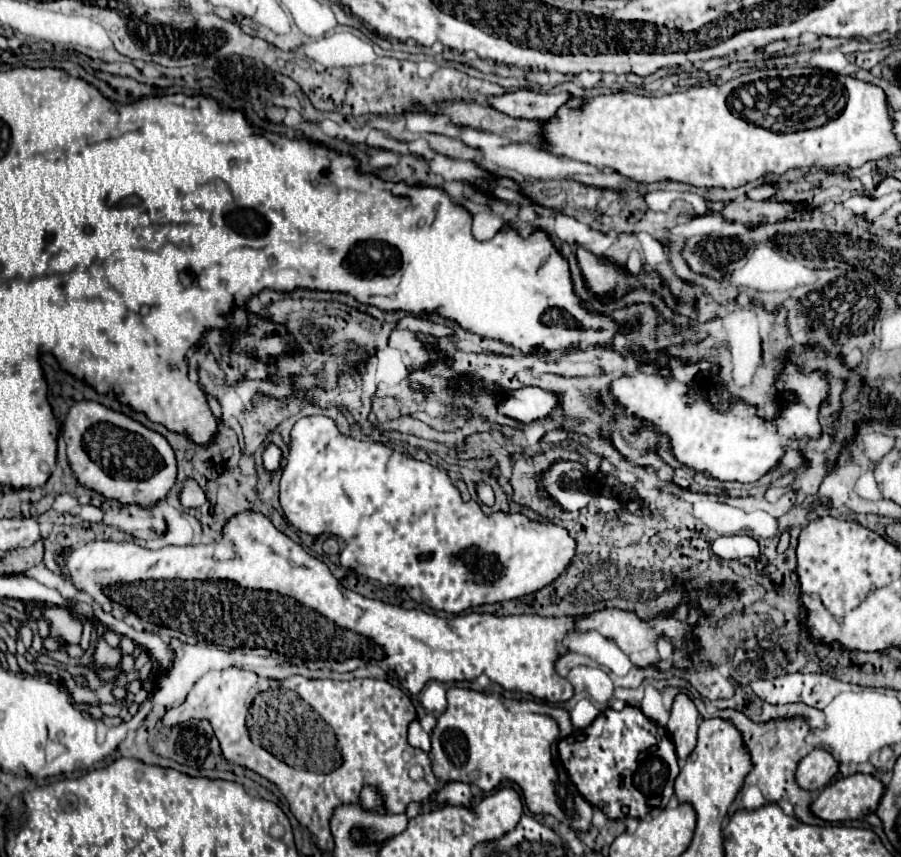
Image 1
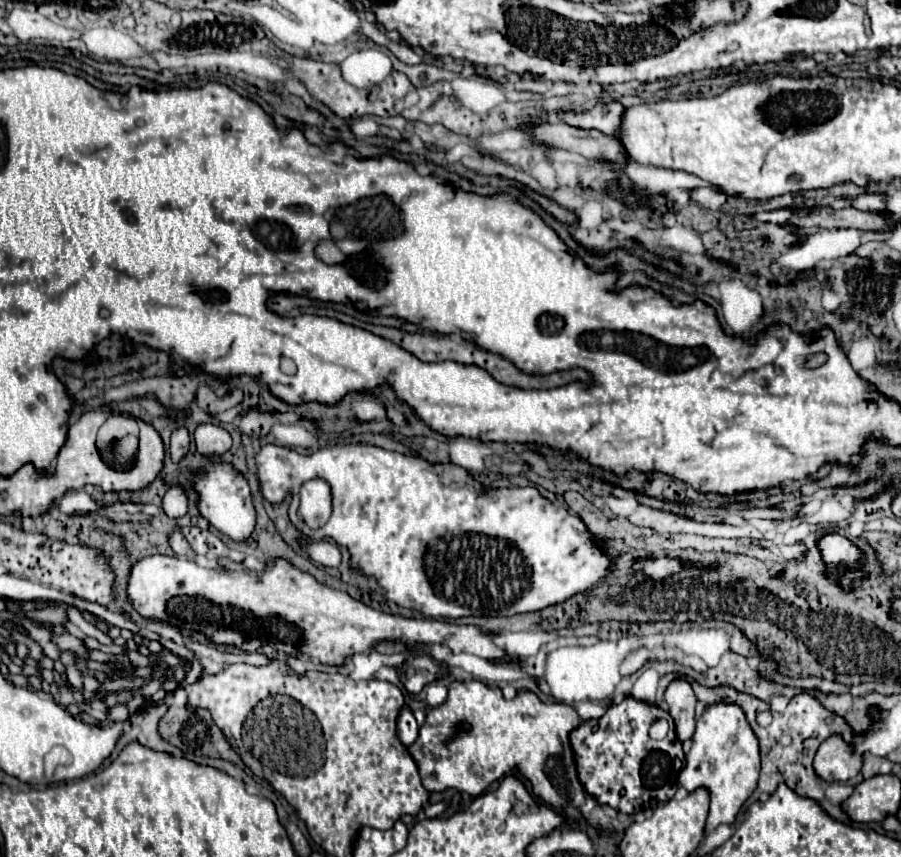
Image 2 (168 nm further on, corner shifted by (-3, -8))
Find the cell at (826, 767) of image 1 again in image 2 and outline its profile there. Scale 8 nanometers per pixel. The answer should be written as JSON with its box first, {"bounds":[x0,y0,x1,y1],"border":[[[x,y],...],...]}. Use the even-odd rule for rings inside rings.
{"bounds":[813,735,861,781],"border":[[[831,735],[813,759],[813,769],[823,781],[849,781],[861,769],[861,757],[837,735]]]}

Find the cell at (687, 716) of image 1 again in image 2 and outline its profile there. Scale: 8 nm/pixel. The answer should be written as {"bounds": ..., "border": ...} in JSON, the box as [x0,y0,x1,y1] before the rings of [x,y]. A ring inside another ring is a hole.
{"bounds":[665,679,697,743],"border":[[[685,679],[673,681],[665,691],[665,703],[669,707],[669,715],[675,721],[677,739],[681,743],[689,741],[695,729],[695,705],[697,705],[691,685]]]}

